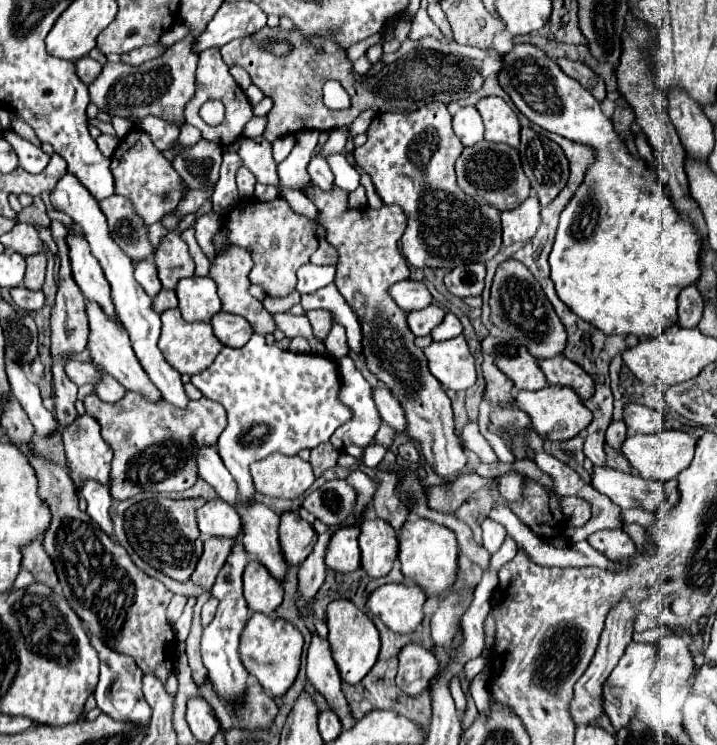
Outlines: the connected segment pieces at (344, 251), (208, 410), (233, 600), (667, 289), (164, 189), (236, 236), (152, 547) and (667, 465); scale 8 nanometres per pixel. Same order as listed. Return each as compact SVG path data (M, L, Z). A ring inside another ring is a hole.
M309 184L305 194L319 210L319 224L325 228L325 240L339 252L335 284L359 318L363 330L361 356L365 358L367 368L399 400L407 418L405 434L421 442L427 464L445 478L459 474L467 456L455 434L451 400L439 380L431 376L423 350L415 346L415 336L407 328L407 312L403 312L389 296L391 284L409 278L407 260L399 250L399 240L407 228L403 210L395 204L383 206L381 210L369 206L349 208L349 194L339 186L333 186L331 192L323 192L321 188L315 188L315 184Z
M127 392L123 400L117 404L107 404L95 396L85 398L87 414L93 416L101 426L101 436L113 450L113 468L111 468L111 480L109 480L109 492L115 500L127 500L141 492L181 492L191 488L199 474L195 468L195 448L199 444L213 444L227 426L227 414L225 408L219 402L211 402L207 398L189 402L187 408L175 408L173 404L167 404L163 398L159 404L151 404L149 400L143 400L143 396L135 396L133 392Z
M243 532L235 538L235 548L231 550L231 556L227 558L225 566L221 568L215 586L213 586L213 596L219 598L219 608L217 614L213 618L213 622L205 628L203 632L203 640L201 640L201 656L203 656L203 664L209 670L211 682L215 686L215 692L221 696L221 700L229 706L239 702L239 698L243 696L245 688L247 688L247 670L241 664L239 658L239 636L251 616L251 610L247 608L247 602L243 600L243 568L249 564L249 552L245 552L243 548Z
M517 44L505 54L503 62L505 66L499 72L499 82L515 106L533 124L593 150L593 162L585 172L583 184L561 212L555 244L549 254L551 280L555 282L557 296L579 318L605 334L635 334L649 338L663 334L677 324L679 292L699 278L699 232L671 208L671 198L667 196L667 188L661 184L659 174L645 160L629 152L623 138L615 132L611 118L601 112L599 100L595 100L595 96L579 82L569 78L555 60L531 44Z
M133 128L117 146L115 154L111 156L111 172L115 176L115 194L127 196L133 202L135 212L143 216L147 226L159 222L165 214L175 210L181 200L183 188L179 174L151 144L151 138L139 128Z
M275 198L271 202L243 200L233 206L223 226L227 230L227 242L247 248L253 256L255 266L249 272L251 284L263 286L263 290L273 298L283 298L295 290L295 272L309 262L311 254L319 246L315 222L307 220L307 216L299 216L297 212L293 212L283 198Z
M151 498L133 504L125 512L125 532L129 544L155 570L179 582L189 580L199 562L199 556L203 554L203 540L195 520L195 510L203 504L205 498L191 498L191 500Z
M665 430L665 432L649 434L649 436L631 434L631 436L627 436L627 440L623 444L623 454L629 460L635 474L639 474L641 478L667 482L671 478L677 478L677 474L683 472L691 464L695 444L697 444L697 440L683 430Z

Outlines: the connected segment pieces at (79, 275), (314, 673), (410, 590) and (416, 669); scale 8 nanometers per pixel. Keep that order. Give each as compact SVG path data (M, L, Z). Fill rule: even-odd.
M73 226L67 234L67 246L69 246L69 258L71 258L71 270L77 286L81 288L83 296L87 300L95 300L101 304L101 308L115 318L115 308L111 300L111 288L107 284L107 278L103 276L101 264L91 254L91 248L85 242L85 236Z
M313 632L313 642L311 642L309 654L307 654L307 678L317 688L317 692L321 692L325 696L325 700L333 706L341 724L345 728L351 728L355 724L355 720L351 718L347 700L341 692L341 674L331 656L329 642L319 638L317 632Z
M385 584L369 596L367 608L379 616L393 632L409 634L423 620L425 600L427 596L419 586Z
M415 642L401 648L399 672L395 682L405 694L417 696L423 690L427 690L435 672L439 672L439 662L431 650Z

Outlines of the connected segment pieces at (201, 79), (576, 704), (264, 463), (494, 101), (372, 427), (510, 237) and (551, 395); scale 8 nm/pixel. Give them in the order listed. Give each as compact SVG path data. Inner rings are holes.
M207 48L201 56L199 56L199 66L197 66L197 92L193 96L193 100L187 104L185 108L185 122L199 128L203 138L209 142L215 142L219 146L229 146L233 142L237 142L243 134L245 124L253 118L253 108L245 96L245 92L237 86L237 82L233 80L233 76L229 74L229 66L223 62L219 48ZM209 98L217 98L225 104L225 120L219 126L207 126L201 116L199 116L199 108L203 106L205 100Z
M619 600L619 604L615 604L615 608L611 608L611 614L607 614L605 630L603 630L603 634L601 634L597 652L595 652L595 656L593 656L589 668L585 670L585 674L583 674L583 676L577 680L577 684L575 684L575 698L573 698L573 702L571 702L571 714L573 714L575 724L595 722L599 716L605 714L605 710L603 710L603 682L607 680L609 672L617 666L619 658L623 656L625 648L627 648L629 642L631 642L635 614L637 614L637 610L635 610L635 606L633 606L629 600Z
M279 454L251 464L251 476L257 492L273 498L297 498L315 482L309 462Z
M483 98L477 102L477 110L485 124L485 140L519 146L519 118L503 98Z
M349 356L341 358L339 360L339 372L341 372L341 390L339 390L339 398L345 406L349 406L353 410L353 418L349 422L345 422L343 426L339 426L333 436L331 436L331 444L337 448L337 450L345 450L347 446L361 446L365 448L375 432L379 430L379 424L381 424L381 416L375 408L375 402L373 402L373 396L371 396L371 386L367 384L367 380L361 376L361 372L355 368L353 360Z
M535 192L515 210L501 212L501 226L503 226L503 246L513 242L527 242L535 236L541 224L539 216L539 200Z
M545 386L535 392L519 390L515 402L521 410L525 410L531 416L533 430L545 440L571 440L581 430L585 430L587 424L593 420L591 412L585 408L579 396L575 396L571 388L563 388L563 386Z

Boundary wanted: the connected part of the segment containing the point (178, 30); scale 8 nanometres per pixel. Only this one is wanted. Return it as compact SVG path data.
M175 24L175 28L171 28L165 36L161 36L161 44L175 44L175 42L179 42L179 40L183 40L185 38L185 34L187 32L191 32L185 24Z

